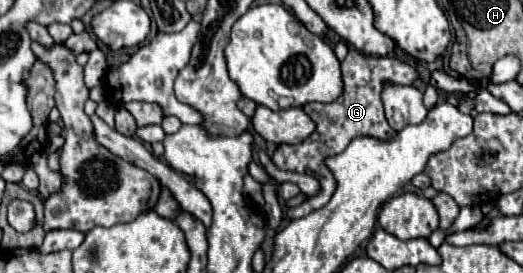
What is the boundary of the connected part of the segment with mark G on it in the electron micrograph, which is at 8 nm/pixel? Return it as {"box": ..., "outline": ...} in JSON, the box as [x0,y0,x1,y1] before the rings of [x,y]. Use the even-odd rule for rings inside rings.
{"box":[272,49,418,219],"outline":[[[350,49],[348,57],[342,61],[342,75],[344,75],[344,93],[332,101],[332,103],[306,103],[302,109],[306,111],[306,115],[316,123],[316,131],[304,139],[302,143],[296,145],[278,145],[278,149],[272,155],[272,161],[278,169],[284,171],[296,171],[296,173],[308,173],[322,178],[322,194],[307,198],[301,205],[295,208],[289,208],[287,216],[290,219],[298,219],[310,214],[316,209],[322,208],[332,197],[334,189],[336,189],[336,181],[330,173],[330,169],[326,169],[324,159],[338,155],[346,149],[346,145],[354,139],[354,137],[376,137],[382,141],[390,141],[396,131],[388,125],[386,117],[384,117],[384,107],[382,107],[382,83],[386,79],[400,83],[400,85],[412,85],[418,77],[418,71],[414,65],[408,65],[400,59],[394,57],[370,57],[364,55],[356,49]],[[312,167],[320,167],[322,175],[312,173]]]}

